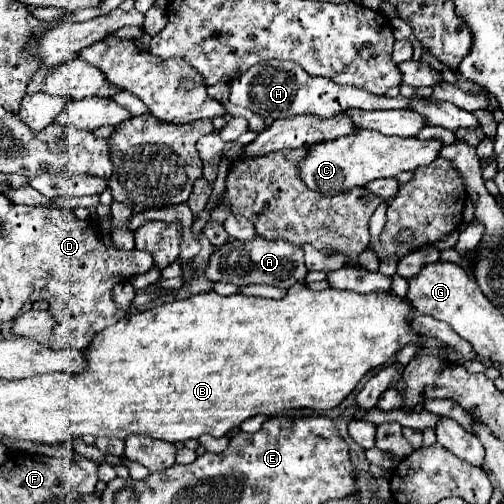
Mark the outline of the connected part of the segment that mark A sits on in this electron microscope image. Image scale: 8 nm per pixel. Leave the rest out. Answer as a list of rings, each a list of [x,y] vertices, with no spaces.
[[[256,236],[250,242],[226,242],[218,252],[210,256],[206,278],[212,282],[230,282],[236,286],[248,284],[270,284],[276,288],[290,288],[294,284],[304,284],[308,268],[304,264],[304,250],[286,244],[286,240],[262,240]]]

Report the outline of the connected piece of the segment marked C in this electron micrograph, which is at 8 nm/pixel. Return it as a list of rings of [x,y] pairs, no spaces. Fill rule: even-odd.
[[[358,130],[352,136],[342,136],[332,142],[314,144],[308,156],[300,164],[300,176],[310,190],[326,196],[348,192],[356,186],[366,186],[376,178],[398,176],[406,170],[416,170],[438,158],[442,148],[440,140],[420,140],[420,138],[400,138],[384,136],[374,130]]]

